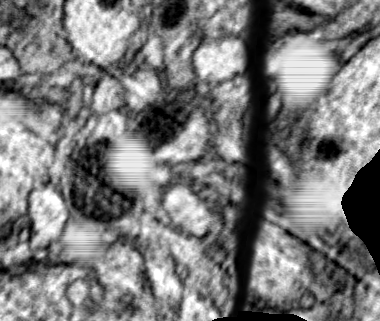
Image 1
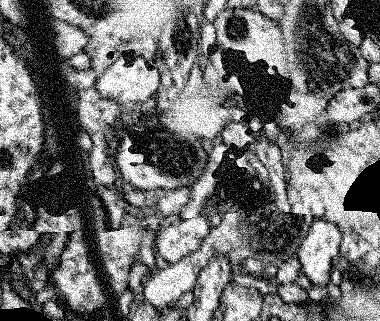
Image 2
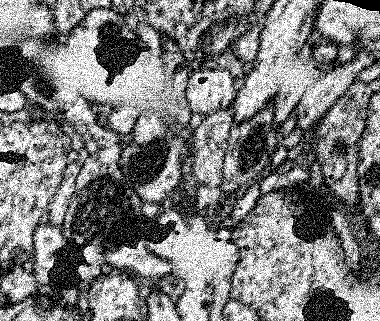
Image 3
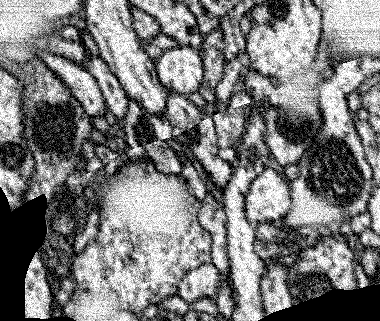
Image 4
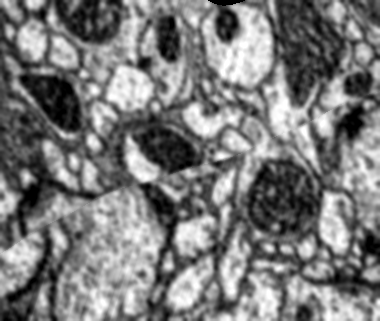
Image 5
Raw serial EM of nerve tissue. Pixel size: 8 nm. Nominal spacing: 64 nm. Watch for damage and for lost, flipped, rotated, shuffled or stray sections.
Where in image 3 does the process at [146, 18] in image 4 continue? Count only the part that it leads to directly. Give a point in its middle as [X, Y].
[245, 49]

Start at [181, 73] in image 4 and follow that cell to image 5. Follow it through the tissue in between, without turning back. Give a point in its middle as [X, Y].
[129, 90]

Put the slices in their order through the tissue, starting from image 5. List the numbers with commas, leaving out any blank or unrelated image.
5, 2, 1, 3, 4

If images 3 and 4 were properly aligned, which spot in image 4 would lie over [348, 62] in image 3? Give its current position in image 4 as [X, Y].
[42, 44]

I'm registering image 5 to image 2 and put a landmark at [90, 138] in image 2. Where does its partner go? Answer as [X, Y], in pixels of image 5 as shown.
[107, 151]

